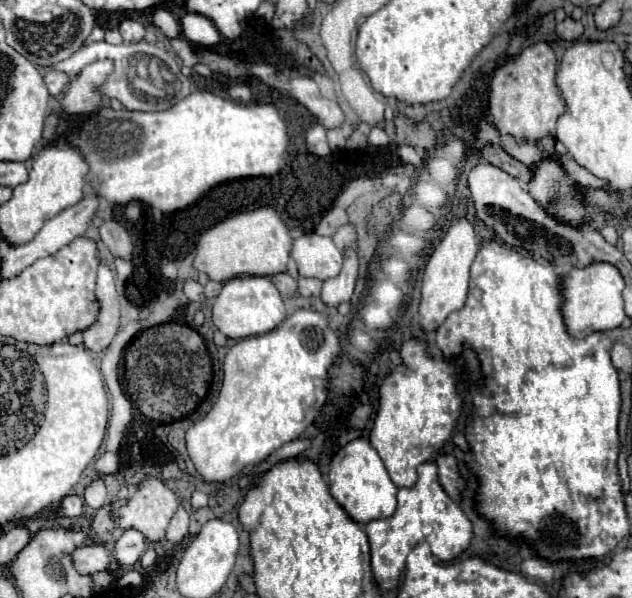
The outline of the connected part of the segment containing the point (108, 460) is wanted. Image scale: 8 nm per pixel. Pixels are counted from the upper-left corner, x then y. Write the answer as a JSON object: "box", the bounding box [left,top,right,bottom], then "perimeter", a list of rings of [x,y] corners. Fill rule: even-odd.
{"box":[96,452,118,476],"perimeter":[[[104,452],[100,456],[100,460],[96,462],[96,470],[100,476],[106,476],[106,474],[112,474],[118,470],[118,454],[114,452]]]}

